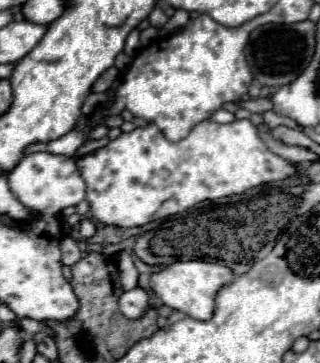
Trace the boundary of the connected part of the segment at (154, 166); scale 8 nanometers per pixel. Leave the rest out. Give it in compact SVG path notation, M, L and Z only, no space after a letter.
M200 121L190 135L172 143L154 123L122 133L106 147L80 157L80 175L86 181L86 199L94 219L104 225L138 227L182 213L196 203L240 195L252 187L296 177L296 165L272 153L260 139L252 121L218 125Z

